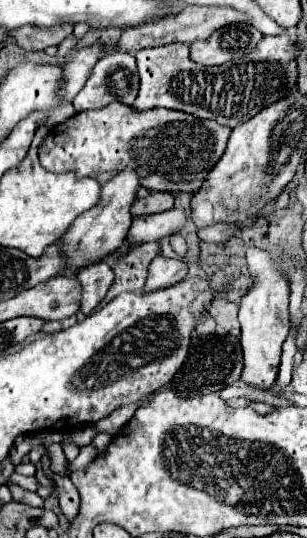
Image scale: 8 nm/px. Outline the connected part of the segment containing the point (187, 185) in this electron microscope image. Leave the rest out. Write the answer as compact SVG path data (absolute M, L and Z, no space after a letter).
M110 103L102 109L76 113L64 125L50 129L38 149L38 157L44 169L56 173L76 171L78 177L94 177L104 171L130 167L138 169L142 185L150 191L194 193L222 157L230 131L226 125L182 111L150 109L136 113L128 105Z

